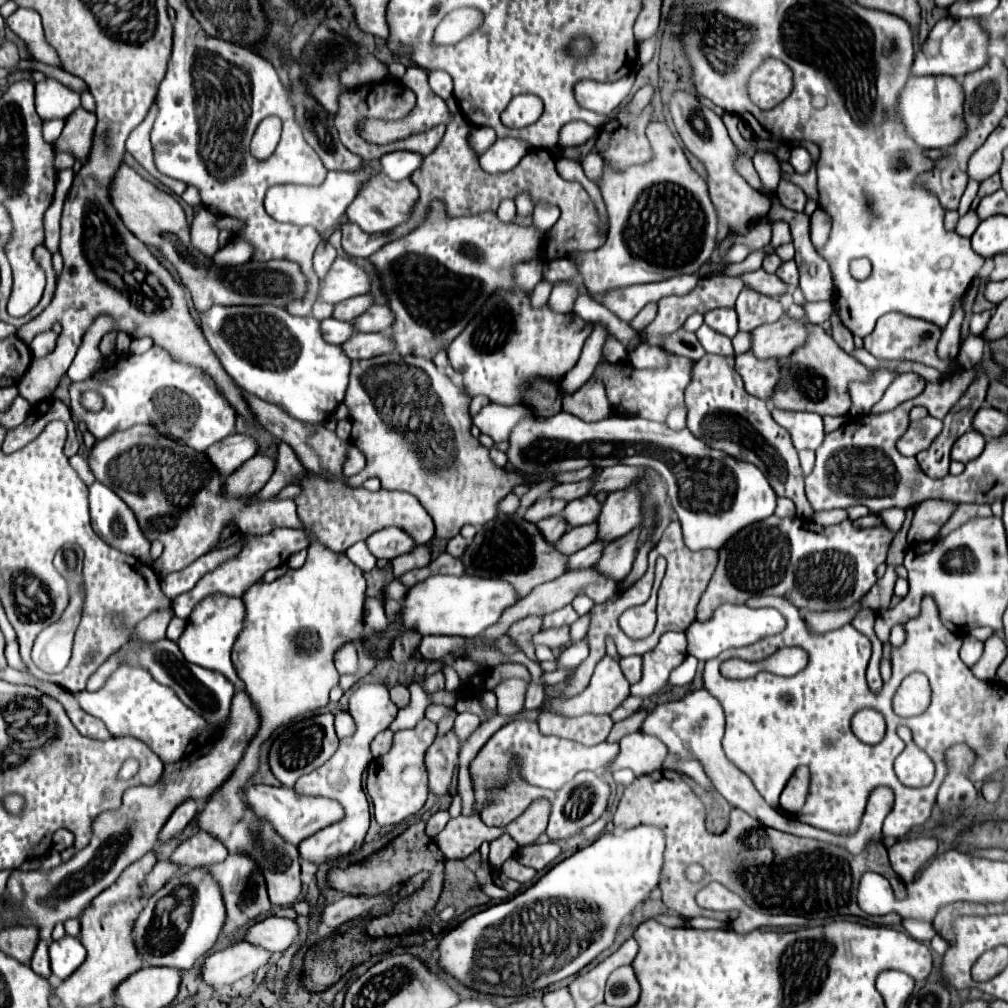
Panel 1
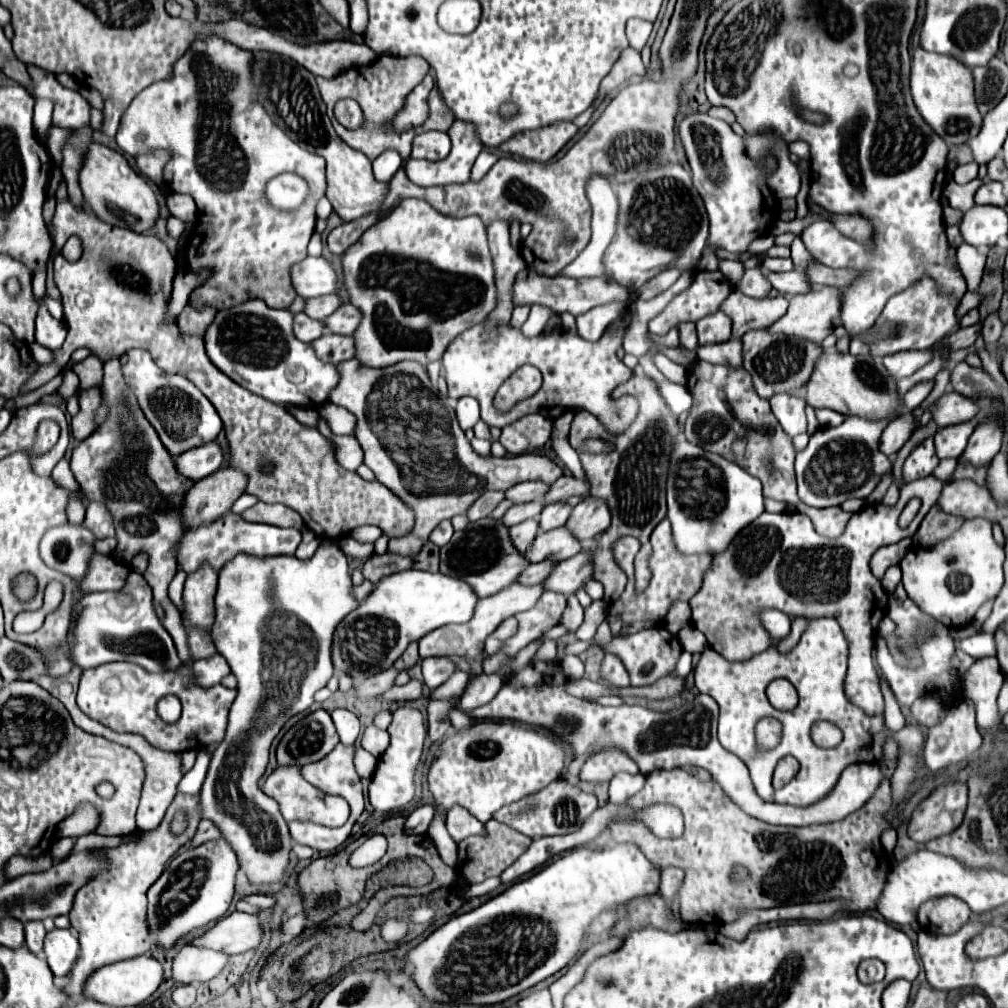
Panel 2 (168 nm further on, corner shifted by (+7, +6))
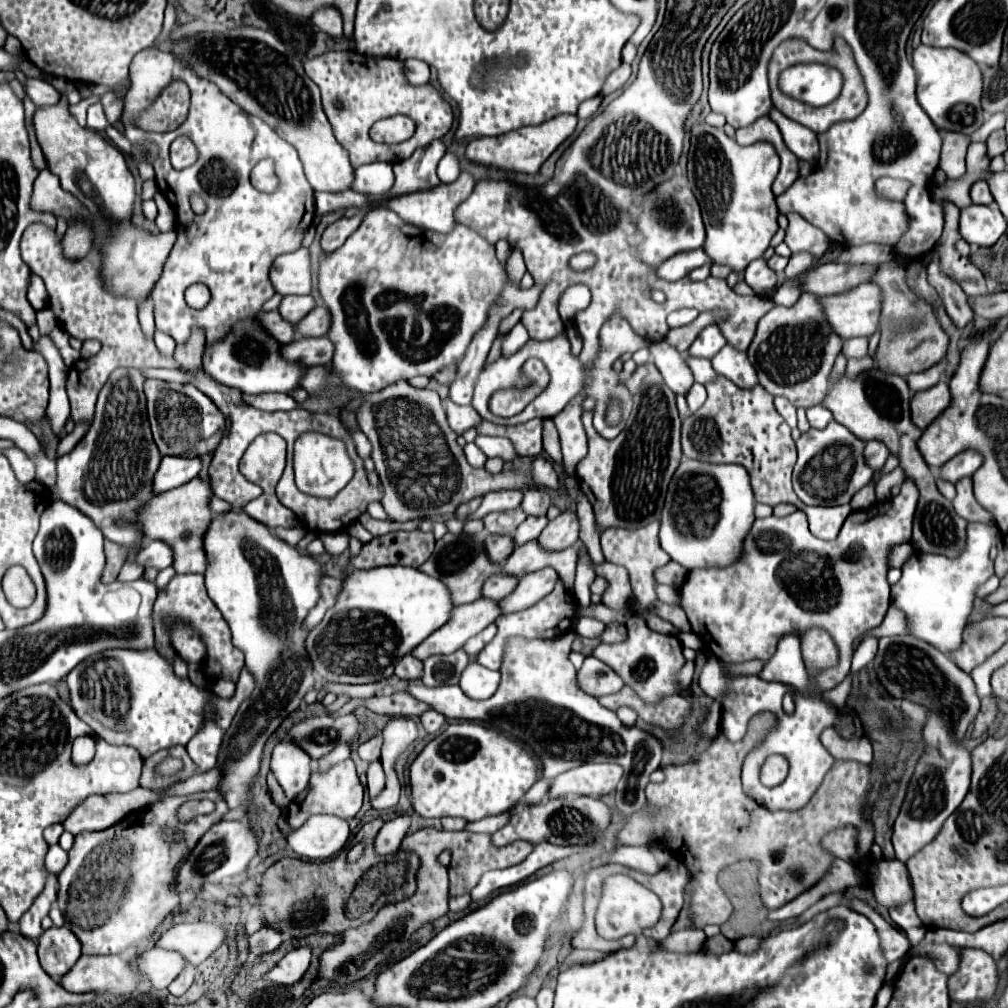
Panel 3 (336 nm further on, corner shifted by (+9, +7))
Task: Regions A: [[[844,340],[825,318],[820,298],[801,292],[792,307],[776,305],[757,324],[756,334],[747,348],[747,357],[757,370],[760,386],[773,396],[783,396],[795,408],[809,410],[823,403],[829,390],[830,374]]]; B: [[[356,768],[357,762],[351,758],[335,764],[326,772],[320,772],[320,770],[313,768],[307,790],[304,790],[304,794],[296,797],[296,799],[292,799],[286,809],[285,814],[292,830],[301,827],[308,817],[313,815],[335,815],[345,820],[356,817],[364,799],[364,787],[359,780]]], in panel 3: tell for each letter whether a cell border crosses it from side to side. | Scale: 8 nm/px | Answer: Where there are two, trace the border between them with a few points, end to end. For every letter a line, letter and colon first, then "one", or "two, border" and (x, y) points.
A: one
B: one

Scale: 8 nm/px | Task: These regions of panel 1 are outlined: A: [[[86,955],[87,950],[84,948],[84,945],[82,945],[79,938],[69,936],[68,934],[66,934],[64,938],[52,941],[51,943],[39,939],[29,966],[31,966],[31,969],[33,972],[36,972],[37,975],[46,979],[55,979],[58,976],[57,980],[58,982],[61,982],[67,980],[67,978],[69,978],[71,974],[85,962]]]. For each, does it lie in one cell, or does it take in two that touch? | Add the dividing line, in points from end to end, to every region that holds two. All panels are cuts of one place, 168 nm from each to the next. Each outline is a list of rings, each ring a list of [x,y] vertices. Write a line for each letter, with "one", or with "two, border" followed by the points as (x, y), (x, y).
A: two, border (49, 943), (48, 956), (52, 977)

